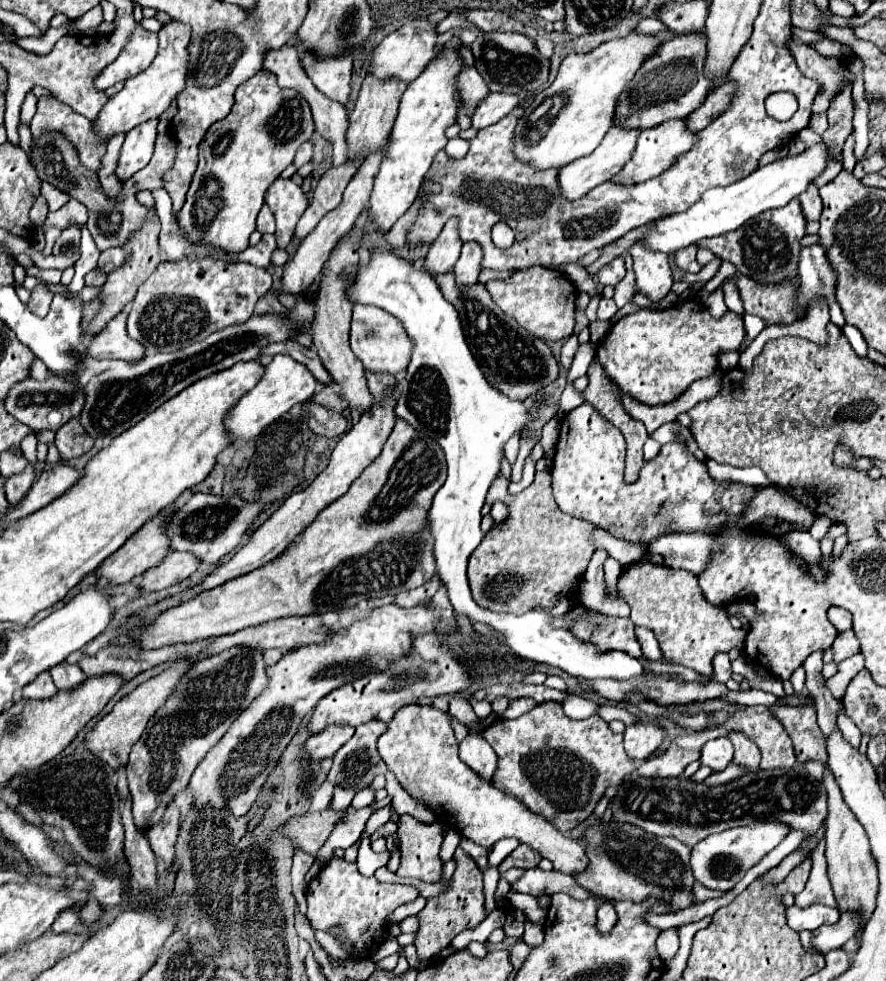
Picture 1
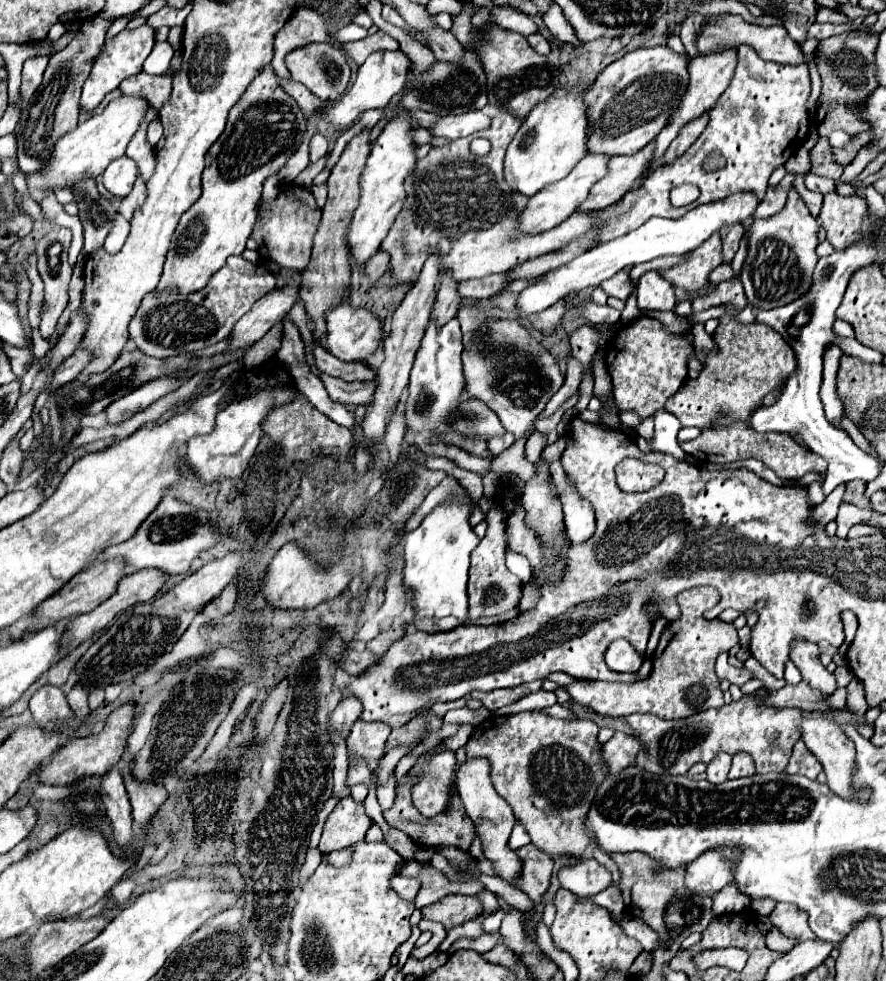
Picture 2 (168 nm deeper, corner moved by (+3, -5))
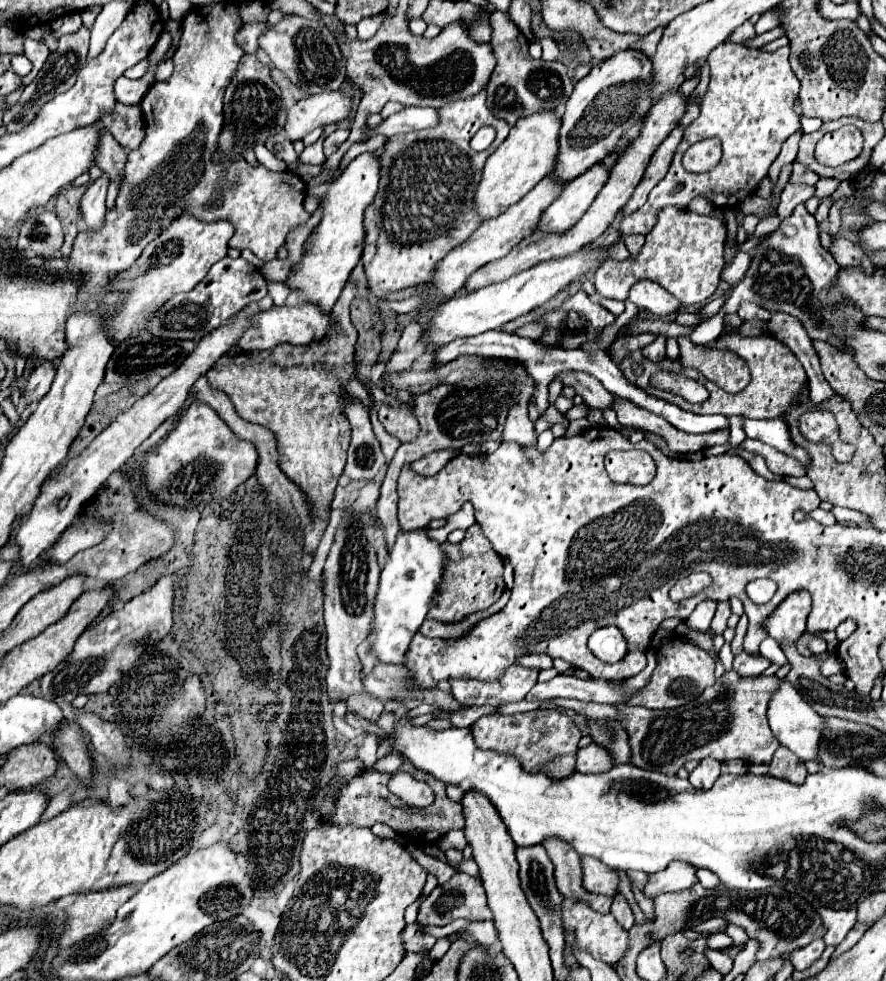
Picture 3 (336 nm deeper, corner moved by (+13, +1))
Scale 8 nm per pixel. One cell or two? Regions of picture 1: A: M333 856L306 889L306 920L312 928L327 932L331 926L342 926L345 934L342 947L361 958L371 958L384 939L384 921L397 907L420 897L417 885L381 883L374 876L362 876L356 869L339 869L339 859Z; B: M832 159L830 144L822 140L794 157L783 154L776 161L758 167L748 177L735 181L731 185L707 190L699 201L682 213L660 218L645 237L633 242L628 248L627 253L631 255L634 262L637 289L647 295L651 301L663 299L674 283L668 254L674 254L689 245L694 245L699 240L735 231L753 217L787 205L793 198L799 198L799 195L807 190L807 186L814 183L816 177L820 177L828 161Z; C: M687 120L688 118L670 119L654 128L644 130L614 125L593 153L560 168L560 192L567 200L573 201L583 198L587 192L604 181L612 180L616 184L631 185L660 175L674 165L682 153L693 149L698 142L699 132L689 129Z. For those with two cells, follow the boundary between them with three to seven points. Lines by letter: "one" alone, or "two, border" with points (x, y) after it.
A: one
B: two, border (639, 241), (646, 247), (667, 254)
C: two, border (642, 130), (635, 142), (631, 156), (612, 179)

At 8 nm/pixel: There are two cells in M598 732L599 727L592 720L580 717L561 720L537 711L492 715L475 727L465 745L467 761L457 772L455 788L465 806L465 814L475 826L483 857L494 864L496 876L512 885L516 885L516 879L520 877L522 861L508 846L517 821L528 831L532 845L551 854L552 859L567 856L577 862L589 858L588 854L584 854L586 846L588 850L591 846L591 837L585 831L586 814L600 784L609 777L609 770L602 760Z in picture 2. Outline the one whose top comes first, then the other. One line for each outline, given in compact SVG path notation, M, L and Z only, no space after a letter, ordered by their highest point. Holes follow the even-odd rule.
M524 711L511 715L492 715L491 718L484 720L484 722L481 722L480 725L475 727L473 734L465 745L467 760L480 758L489 762L490 779L492 780L496 793L500 794L500 797L504 798L505 802L508 802L508 805L512 807L517 821L521 822L528 831L532 845L537 846L537 848L543 852L551 854L552 859L560 858L560 856L567 856L572 859L572 861L577 862L589 858L588 854L584 854L586 846L588 850L591 846L591 837L589 836L589 833L585 831L586 814L596 797L596 792L598 791L600 784L602 784L602 781L604 781L606 777L609 777L609 770L602 760L602 745L599 744L597 739L598 732L598 725L589 719L584 720L578 717L576 720L561 720L560 718L553 718L553 716L548 716L548 714L537 711Z
M470 759L459 769L455 788L465 806L465 814L472 819L473 826L475 826L482 845L483 857L494 864L496 876L509 884L516 885L516 879L521 874L522 861L516 851L512 851L512 848L508 846L512 830L517 822L512 807L500 797L500 794L496 793L490 779L490 764L487 760Z

